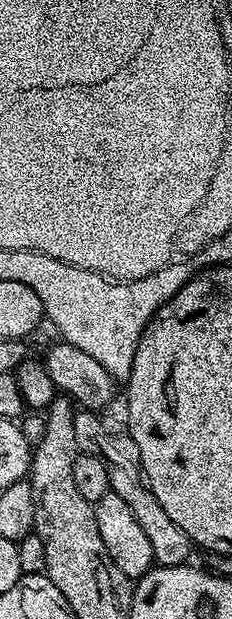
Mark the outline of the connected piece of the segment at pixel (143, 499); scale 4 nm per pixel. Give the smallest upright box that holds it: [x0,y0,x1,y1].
[74,410,191,568]

